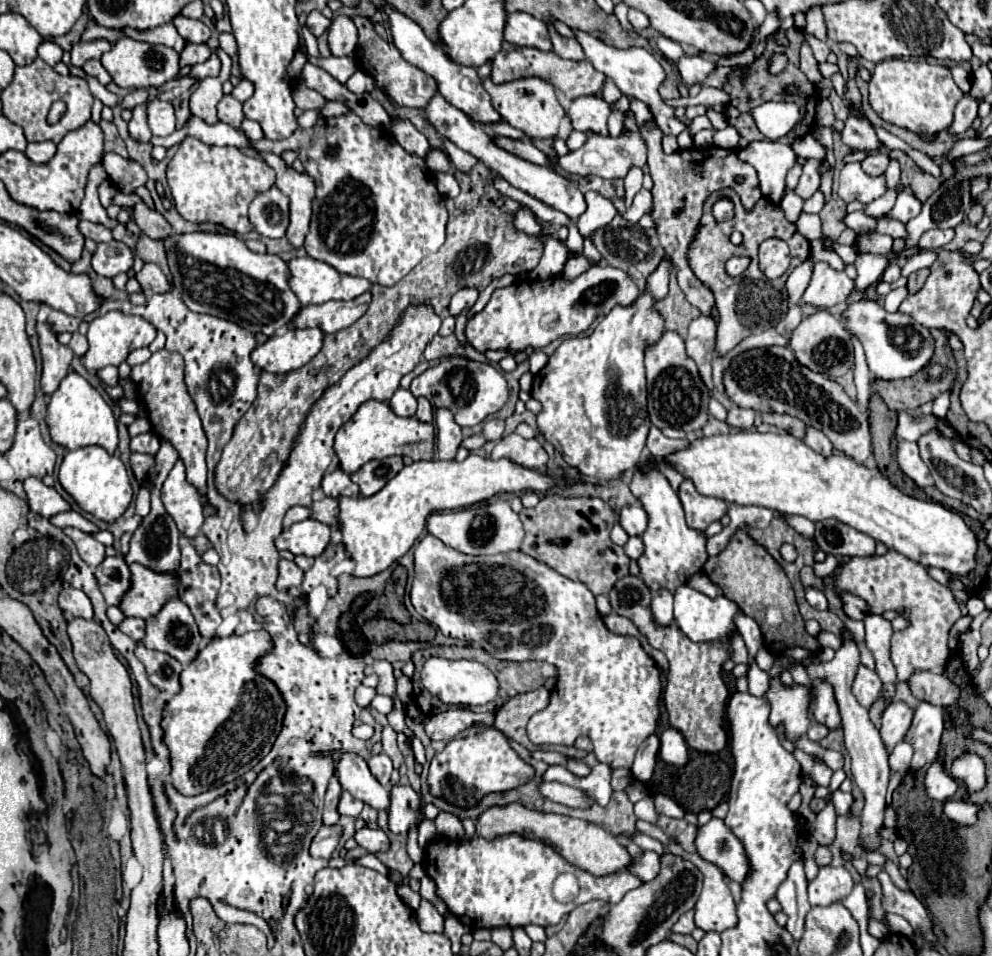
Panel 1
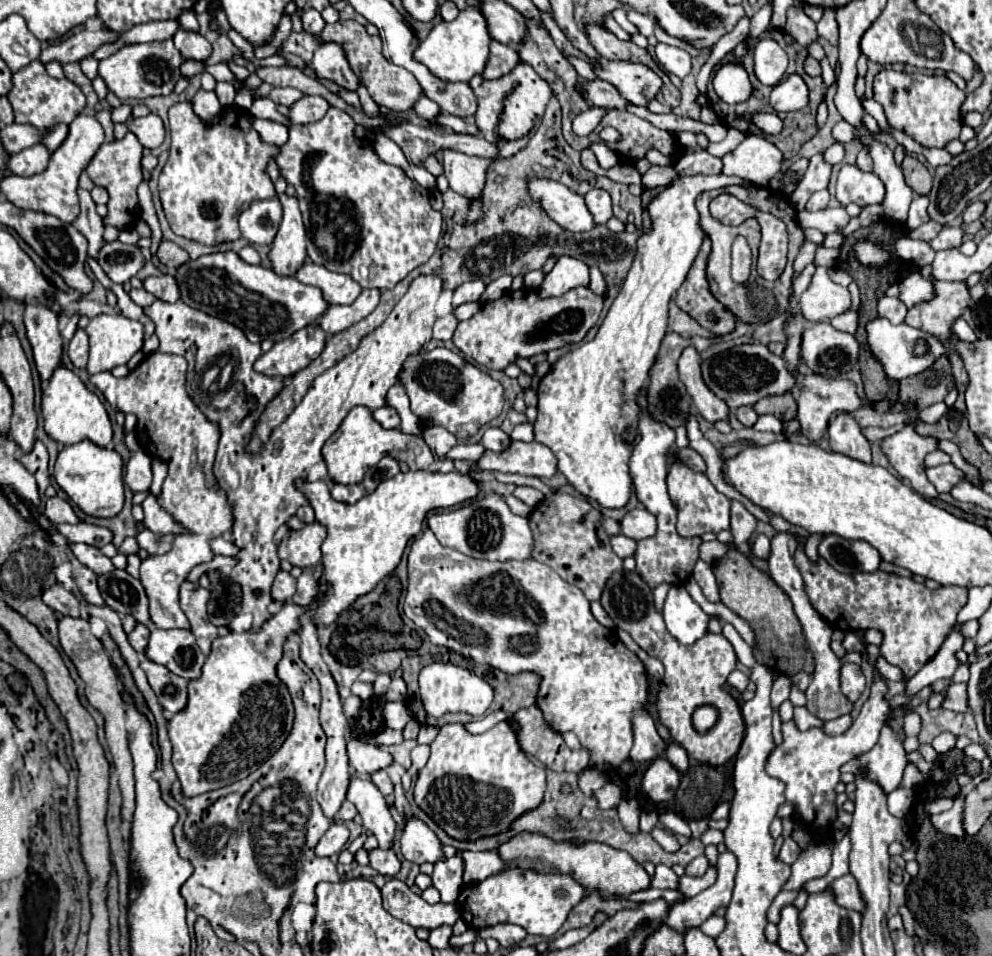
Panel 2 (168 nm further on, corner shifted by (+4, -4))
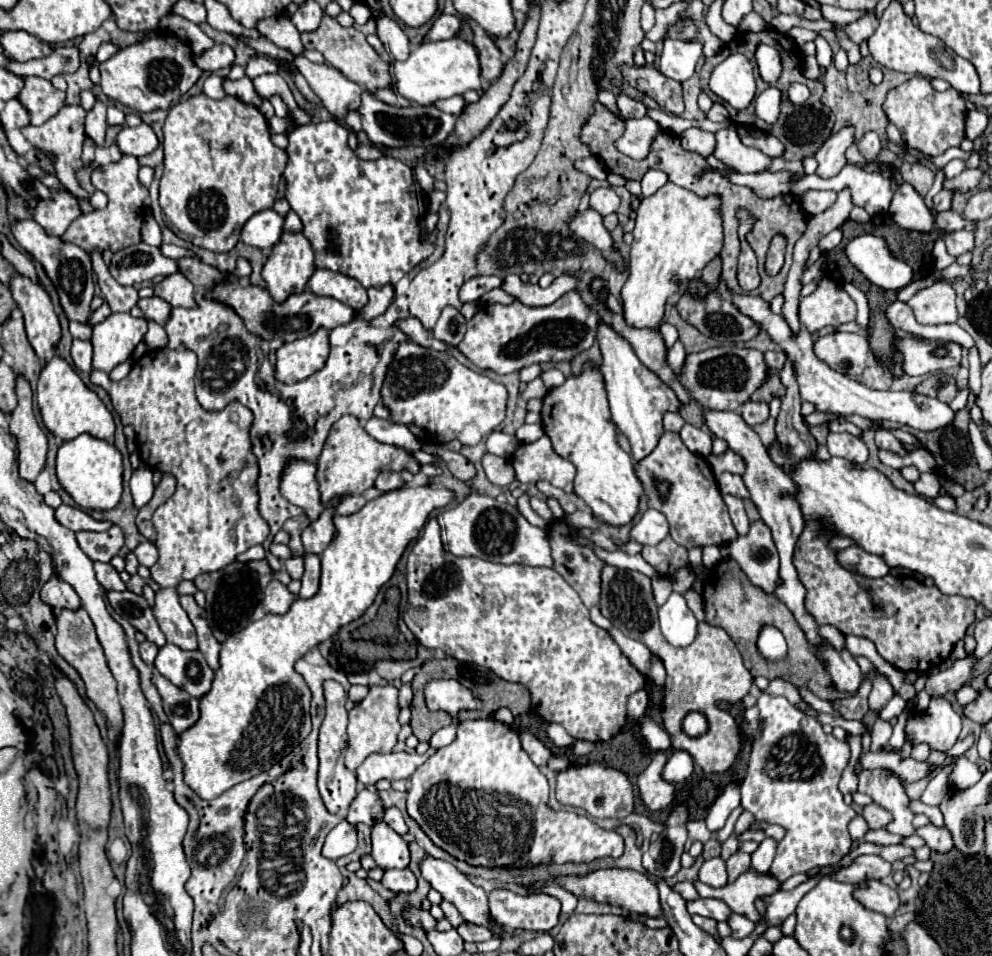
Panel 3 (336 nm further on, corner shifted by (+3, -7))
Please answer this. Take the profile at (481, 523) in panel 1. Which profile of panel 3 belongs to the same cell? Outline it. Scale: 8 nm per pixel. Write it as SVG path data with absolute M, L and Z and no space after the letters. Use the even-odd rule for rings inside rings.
M471 492L461 504L437 516L441 538L447 552L455 556L477 556L497 564L527 564L527 566L553 566L547 532L531 526L527 518L507 502L497 502L491 496Z

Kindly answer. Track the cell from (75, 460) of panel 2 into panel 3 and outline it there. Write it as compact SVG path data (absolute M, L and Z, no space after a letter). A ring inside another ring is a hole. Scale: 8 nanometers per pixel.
M81 434L59 446L57 452L57 478L71 498L89 510L111 510L117 506L123 492L123 464L121 452L91 434Z

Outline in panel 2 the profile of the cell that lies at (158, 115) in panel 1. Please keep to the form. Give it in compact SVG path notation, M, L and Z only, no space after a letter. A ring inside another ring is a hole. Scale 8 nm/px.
M150 113L146 117L138 117L138 119L130 119L128 121L128 129L138 137L138 141L148 147L148 149L156 149L162 145L164 141L164 123L158 115Z

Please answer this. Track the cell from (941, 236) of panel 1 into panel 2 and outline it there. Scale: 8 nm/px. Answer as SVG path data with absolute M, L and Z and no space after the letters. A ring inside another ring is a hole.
M946 225L946 227L938 233L938 237L934 237L934 239L930 241L930 247L932 247L934 251L942 251L942 249L950 249L950 247L960 247L960 245L962 245L962 235L964 235L964 231L962 231L960 227L950 227L950 225Z

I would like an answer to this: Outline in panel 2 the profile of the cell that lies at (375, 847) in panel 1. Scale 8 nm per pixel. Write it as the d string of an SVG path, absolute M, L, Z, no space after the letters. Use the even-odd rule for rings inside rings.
M376 847L376 849L368 851L368 857L370 857L370 865L386 877L394 877L400 871L400 861L392 849L378 849Z

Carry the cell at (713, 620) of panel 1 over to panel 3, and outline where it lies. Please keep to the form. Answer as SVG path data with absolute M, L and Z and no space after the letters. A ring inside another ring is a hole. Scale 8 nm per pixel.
M675 592L659 608L659 624L665 640L677 648L689 646L697 636L697 620L687 608L685 598Z

